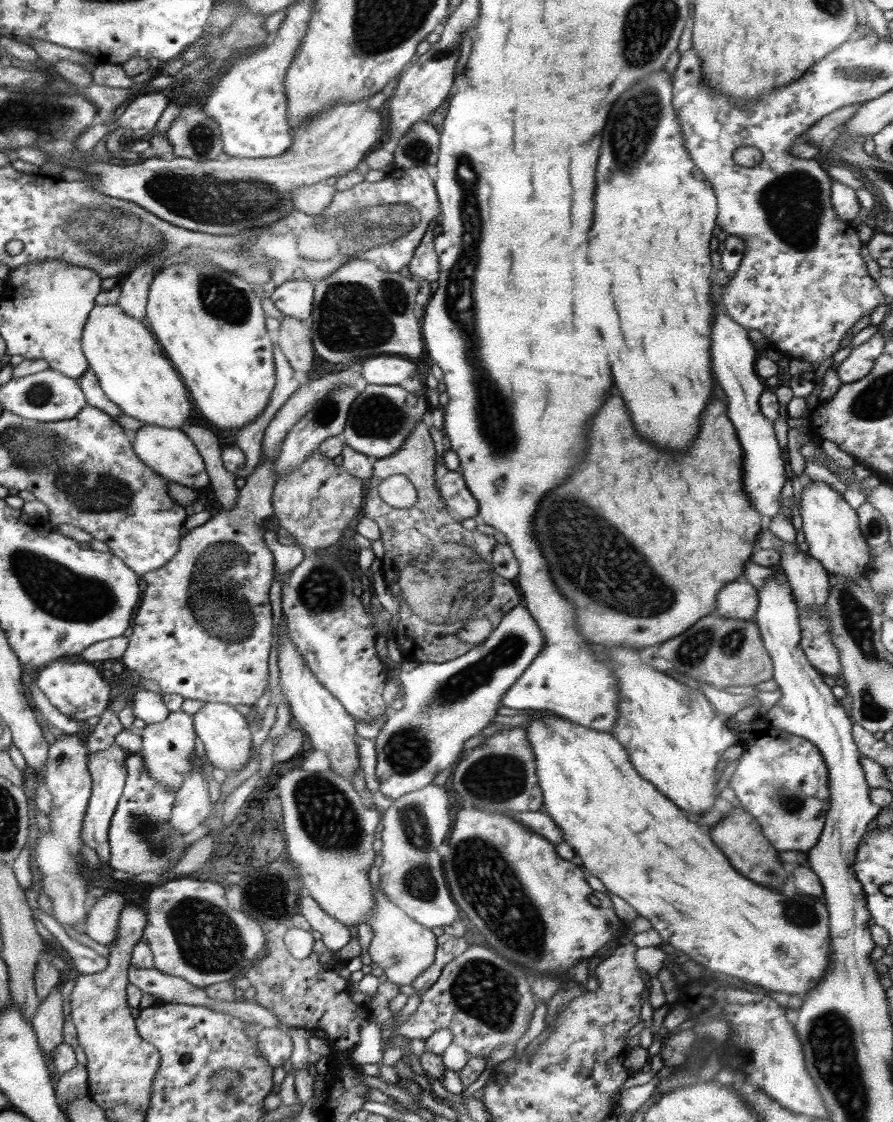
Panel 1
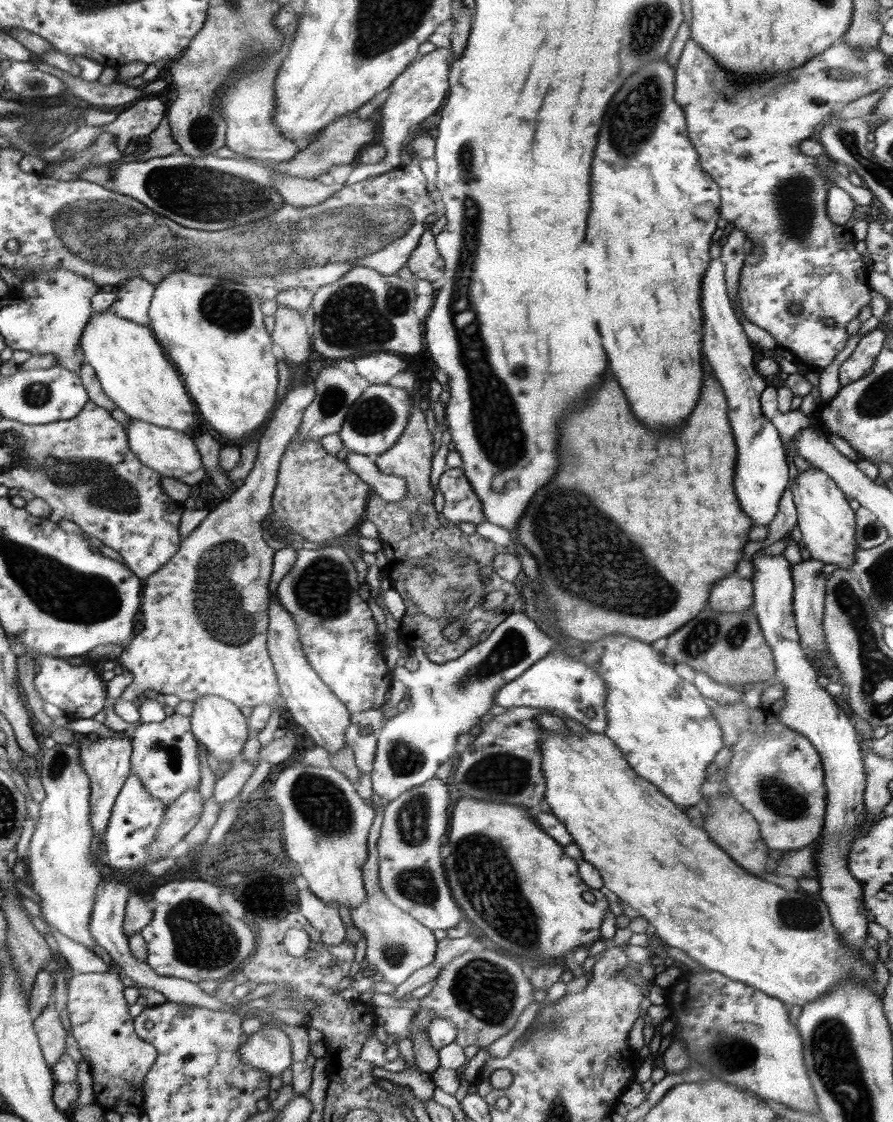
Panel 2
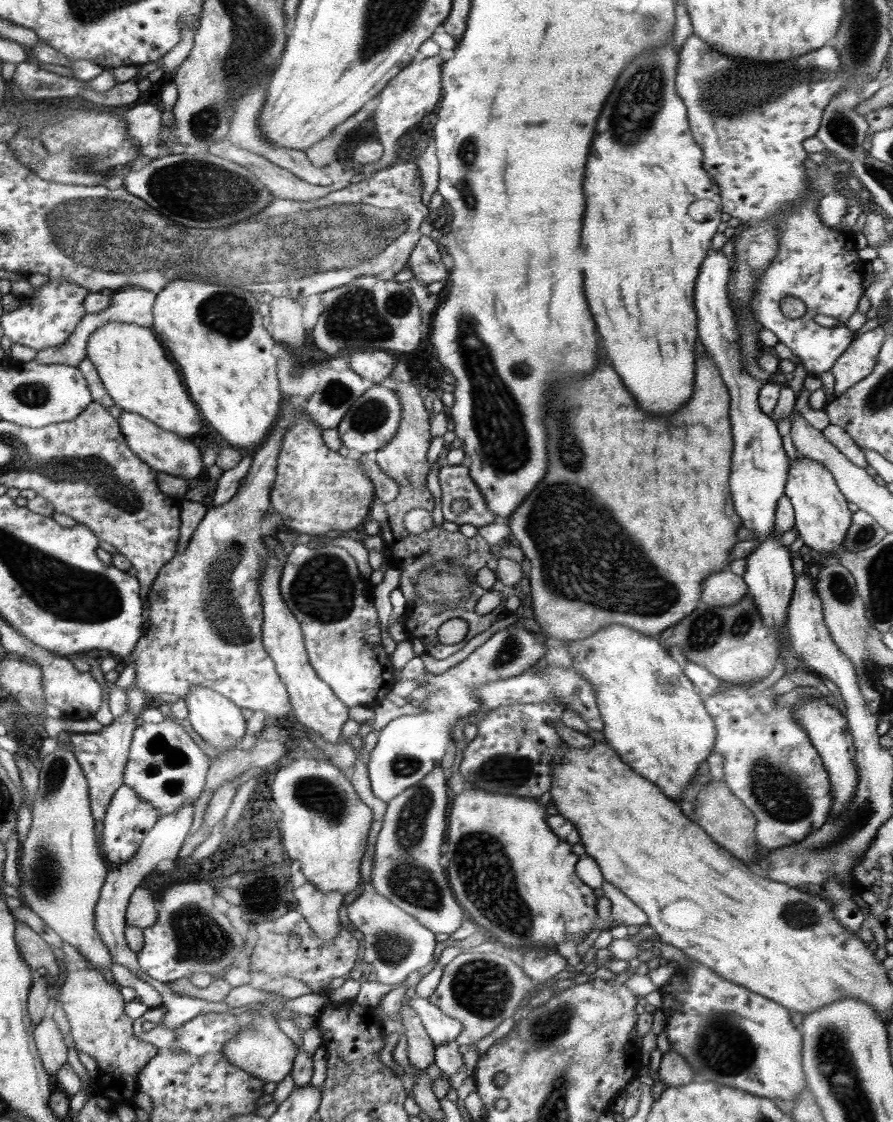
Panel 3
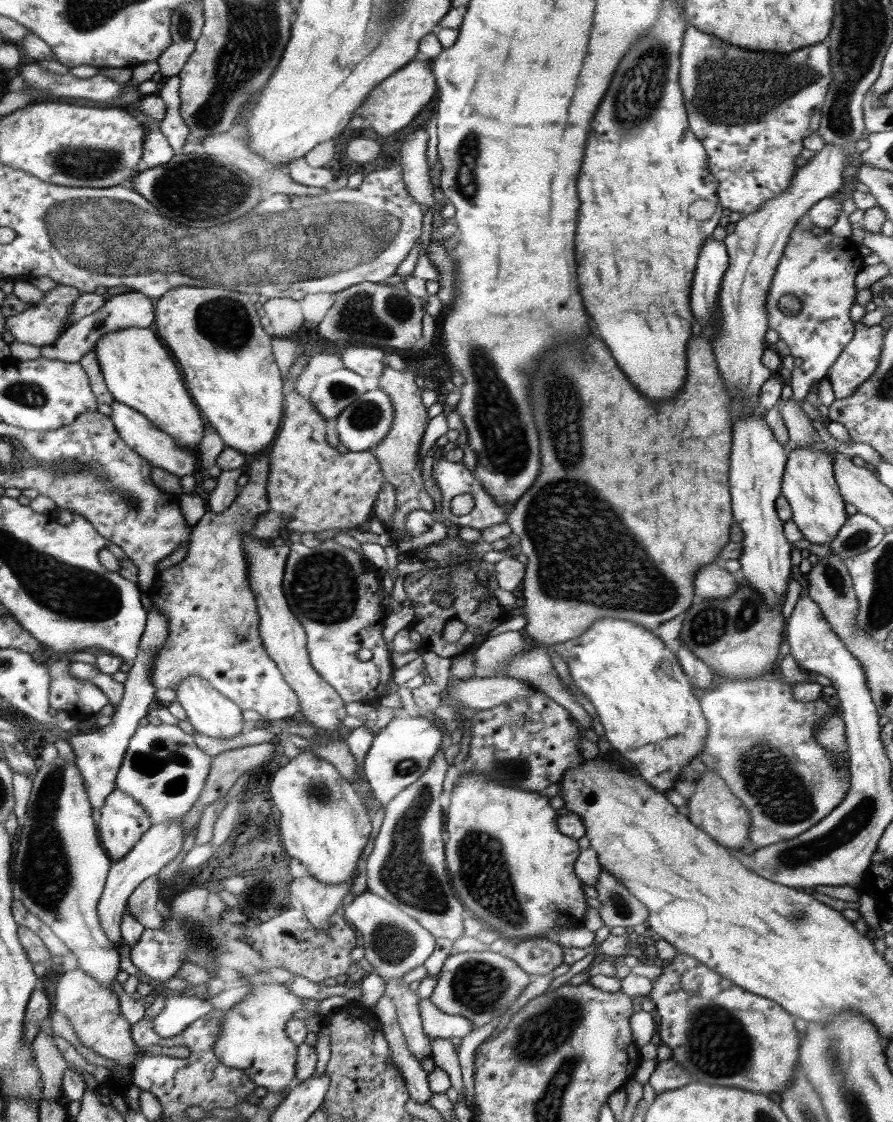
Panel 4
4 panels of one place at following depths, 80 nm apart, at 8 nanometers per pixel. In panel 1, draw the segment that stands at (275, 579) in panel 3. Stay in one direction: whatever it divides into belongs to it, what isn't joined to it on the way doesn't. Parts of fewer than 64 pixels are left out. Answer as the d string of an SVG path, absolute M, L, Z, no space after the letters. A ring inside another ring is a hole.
M281 623L278 627L279 647L278 647L278 666L280 671L281 692L290 704L291 715L294 720L302 726L301 730L308 734L312 742L313 750L325 752L330 761L330 769L338 776L352 781L354 774L358 770L358 747L355 741L356 723L344 705L314 676L314 673L306 666L305 660L296 650L295 644L289 637L280 636L282 629Z

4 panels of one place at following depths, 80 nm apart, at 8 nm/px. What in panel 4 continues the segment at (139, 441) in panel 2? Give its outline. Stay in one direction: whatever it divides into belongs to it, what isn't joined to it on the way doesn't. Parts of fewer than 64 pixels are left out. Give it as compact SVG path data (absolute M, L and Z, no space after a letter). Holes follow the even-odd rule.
M115 400L112 404L111 419L116 427L116 432L121 439L134 452L137 452L142 458L145 458L151 466L163 468L166 472L172 473L180 478L192 475L196 472L196 460L198 458L196 450L190 450L181 447L167 432L162 432L155 424L152 424L144 415L136 410Z

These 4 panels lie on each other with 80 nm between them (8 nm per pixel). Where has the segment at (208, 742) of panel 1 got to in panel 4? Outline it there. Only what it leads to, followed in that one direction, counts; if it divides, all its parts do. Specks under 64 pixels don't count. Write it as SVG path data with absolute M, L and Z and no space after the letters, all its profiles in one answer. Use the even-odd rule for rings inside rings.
M187 676L175 690L178 701L186 711L186 720L194 726L200 734L212 738L232 738L238 736L242 730L242 709L232 700L220 694L208 680L201 676Z

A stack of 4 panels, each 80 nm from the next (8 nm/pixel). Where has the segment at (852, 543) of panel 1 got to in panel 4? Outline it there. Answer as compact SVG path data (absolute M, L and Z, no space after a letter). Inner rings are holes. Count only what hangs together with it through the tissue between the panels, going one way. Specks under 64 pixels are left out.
M794 448L787 456L784 472L781 490L792 508L792 522L808 542L830 545L848 518L835 480L831 454L827 450Z

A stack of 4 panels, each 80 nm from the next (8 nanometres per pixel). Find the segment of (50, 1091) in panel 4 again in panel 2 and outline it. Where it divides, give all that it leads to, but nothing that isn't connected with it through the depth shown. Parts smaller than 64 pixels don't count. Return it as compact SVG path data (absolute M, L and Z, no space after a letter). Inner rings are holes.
M46 1007L34 1016L34 1032L36 1032L43 1057L52 1068L60 1057L66 1053L66 1030L61 1024L59 1012L54 1007Z

